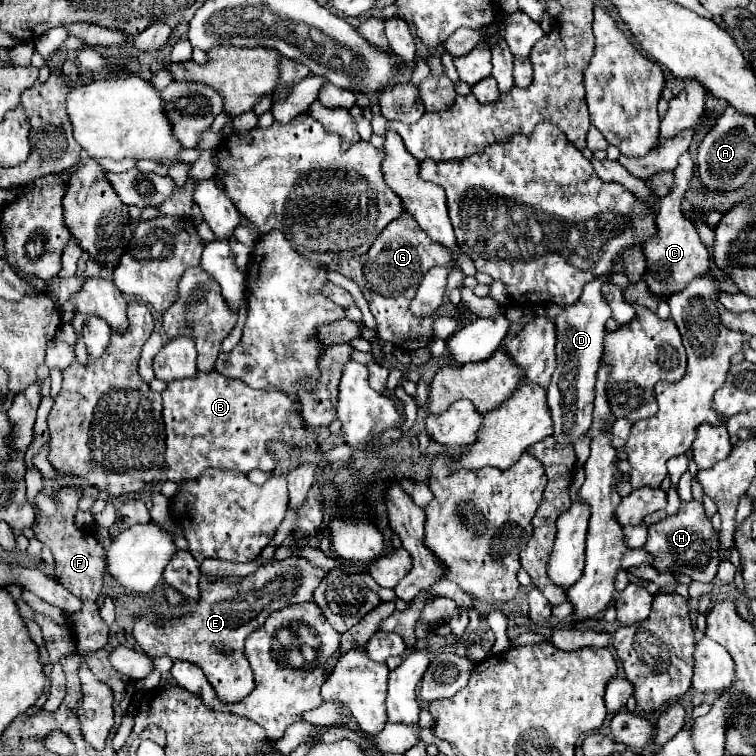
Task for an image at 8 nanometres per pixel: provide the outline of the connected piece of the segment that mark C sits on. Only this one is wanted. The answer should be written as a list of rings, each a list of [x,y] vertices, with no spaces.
[[[688,152],[682,154],[682,158],[679,158],[678,165],[673,170],[676,187],[672,190],[672,194],[660,198],[658,216],[656,216],[656,234],[648,238],[648,242],[644,244],[644,256],[646,256],[644,282],[648,284],[648,290],[658,296],[666,296],[666,294],[670,296],[674,292],[680,292],[692,282],[694,276],[708,272],[710,252],[700,242],[694,224],[688,218],[684,218],[680,210],[680,200],[683,199],[695,170],[696,163],[692,156]]]

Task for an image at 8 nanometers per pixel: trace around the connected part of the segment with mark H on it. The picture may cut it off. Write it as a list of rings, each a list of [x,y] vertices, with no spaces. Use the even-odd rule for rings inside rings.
[[[700,502],[682,504],[672,518],[654,524],[648,530],[648,540],[644,544],[644,550],[654,556],[652,567],[660,573],[684,572],[698,582],[712,582],[720,562],[720,542],[710,520],[704,516],[704,506]],[[674,562],[688,562],[688,564]]]

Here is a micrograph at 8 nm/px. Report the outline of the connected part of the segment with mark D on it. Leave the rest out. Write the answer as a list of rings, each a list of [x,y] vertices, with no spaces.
[[[618,258],[614,262],[614,268],[610,274],[598,276],[592,282],[584,286],[584,292],[580,300],[566,308],[560,316],[556,316],[556,328],[558,328],[558,342],[556,342],[556,354],[558,354],[558,368],[552,376],[552,382],[548,386],[548,404],[554,420],[554,438],[558,444],[574,444],[580,438],[586,436],[590,422],[592,422],[592,402],[594,402],[594,378],[596,370],[600,366],[600,358],[604,352],[604,336],[606,336],[606,320],[612,316],[610,304],[606,302],[602,288],[612,280],[612,274],[624,274],[624,260]]]

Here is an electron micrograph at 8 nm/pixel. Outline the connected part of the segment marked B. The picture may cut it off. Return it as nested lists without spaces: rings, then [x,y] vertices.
[[[198,372],[192,378],[172,380],[162,392],[164,410],[162,418],[166,424],[166,466],[168,480],[176,484],[184,484],[188,480],[196,480],[206,468],[222,468],[222,470],[238,470],[248,474],[254,468],[270,472],[274,468],[274,460],[266,454],[266,442],[272,438],[282,438],[286,442],[300,442],[308,446],[306,454],[302,454],[302,462],[318,462],[320,468],[316,472],[314,484],[308,492],[304,506],[300,508],[298,522],[294,526],[294,536],[310,536],[324,526],[324,498],[322,490],[326,490],[328,476],[322,468],[328,464],[322,460],[318,452],[316,436],[298,422],[302,422],[300,414],[294,414],[294,400],[286,398],[286,394],[278,394],[278,390],[254,390],[246,382],[222,376],[220,372]]]

